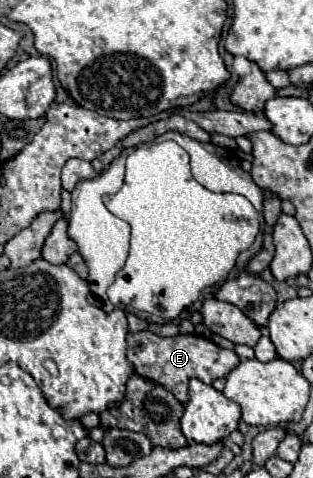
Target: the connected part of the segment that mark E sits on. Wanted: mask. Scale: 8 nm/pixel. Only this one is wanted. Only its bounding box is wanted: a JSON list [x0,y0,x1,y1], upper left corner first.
[128,331,238,405]

